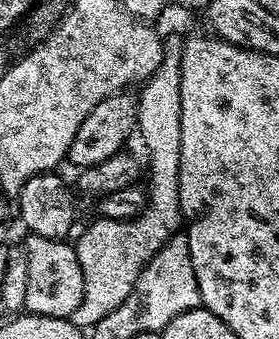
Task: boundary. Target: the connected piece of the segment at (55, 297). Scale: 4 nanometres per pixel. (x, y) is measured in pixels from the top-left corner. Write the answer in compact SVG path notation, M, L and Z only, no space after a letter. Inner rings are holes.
M29 234L28 240L22 243L27 259L27 288L24 311L29 315L54 317L55 319L71 319L74 309L82 305L82 293L86 293L86 281L82 277L82 265L78 265L78 253L71 242L50 237L38 237Z

